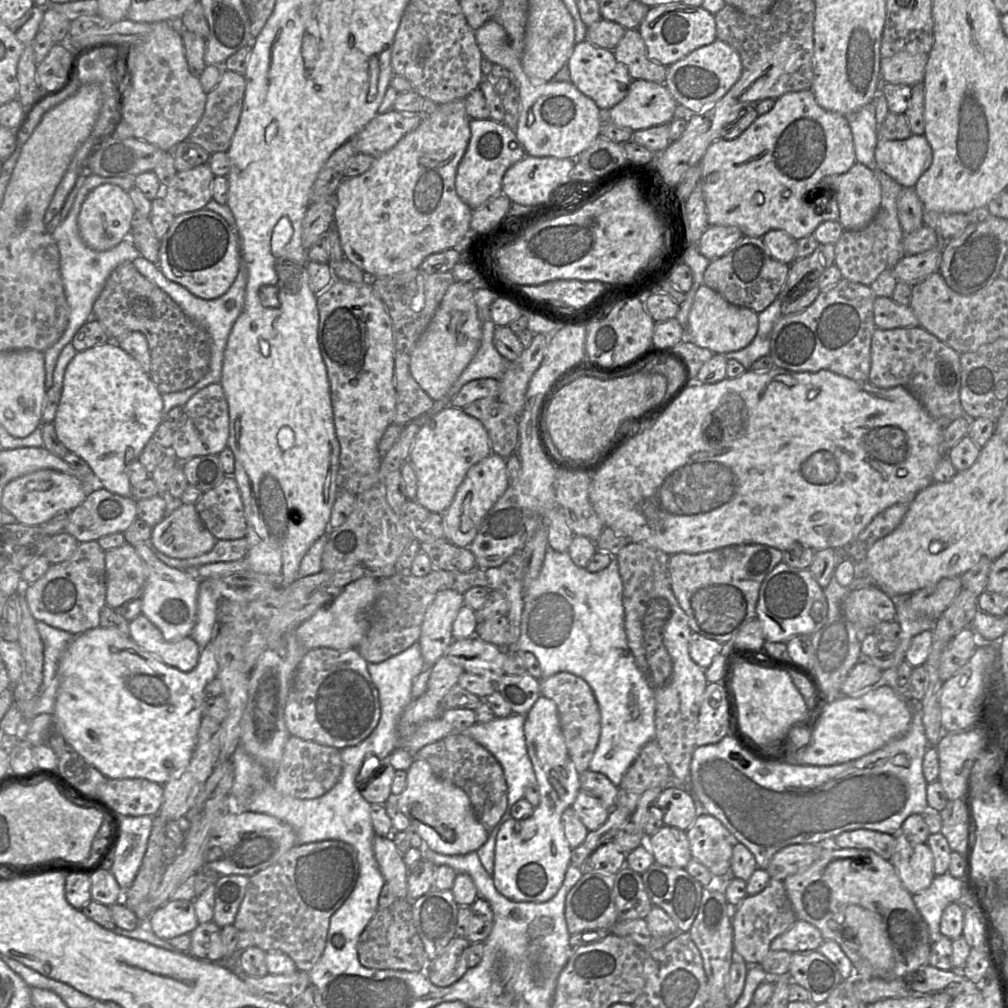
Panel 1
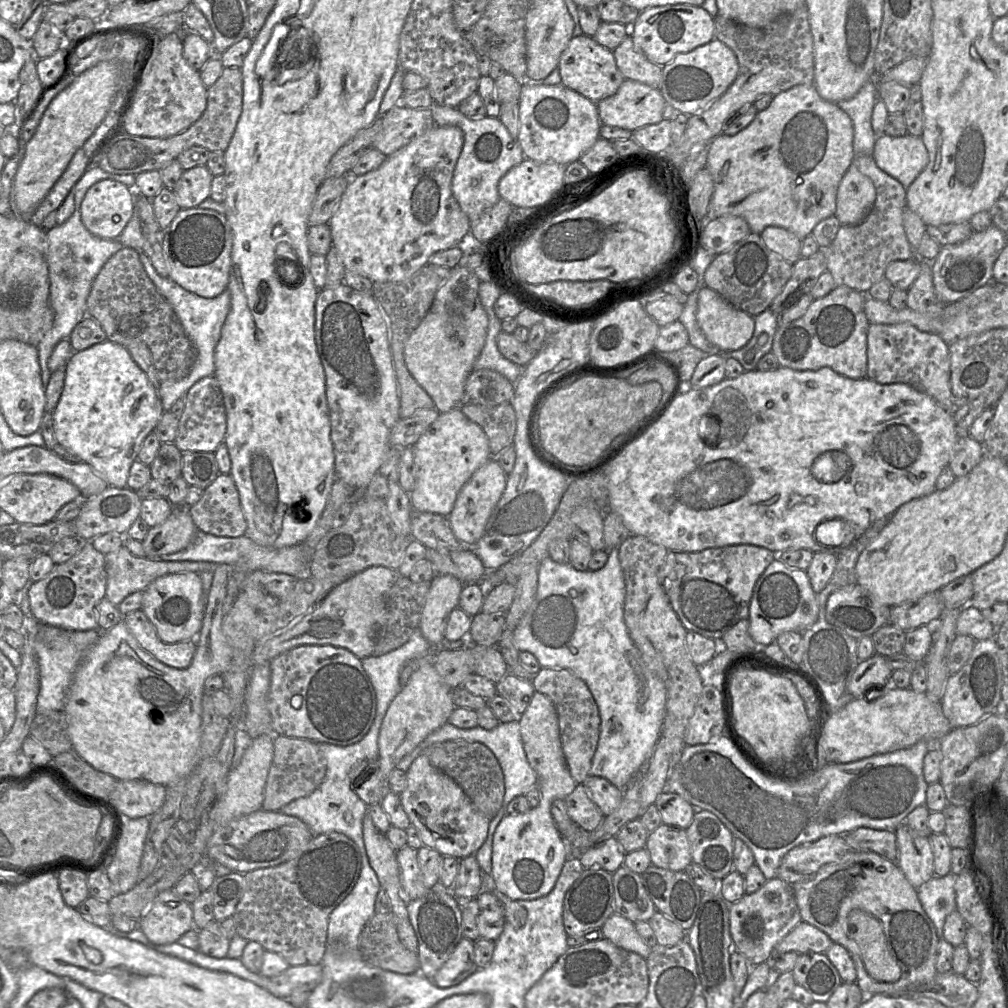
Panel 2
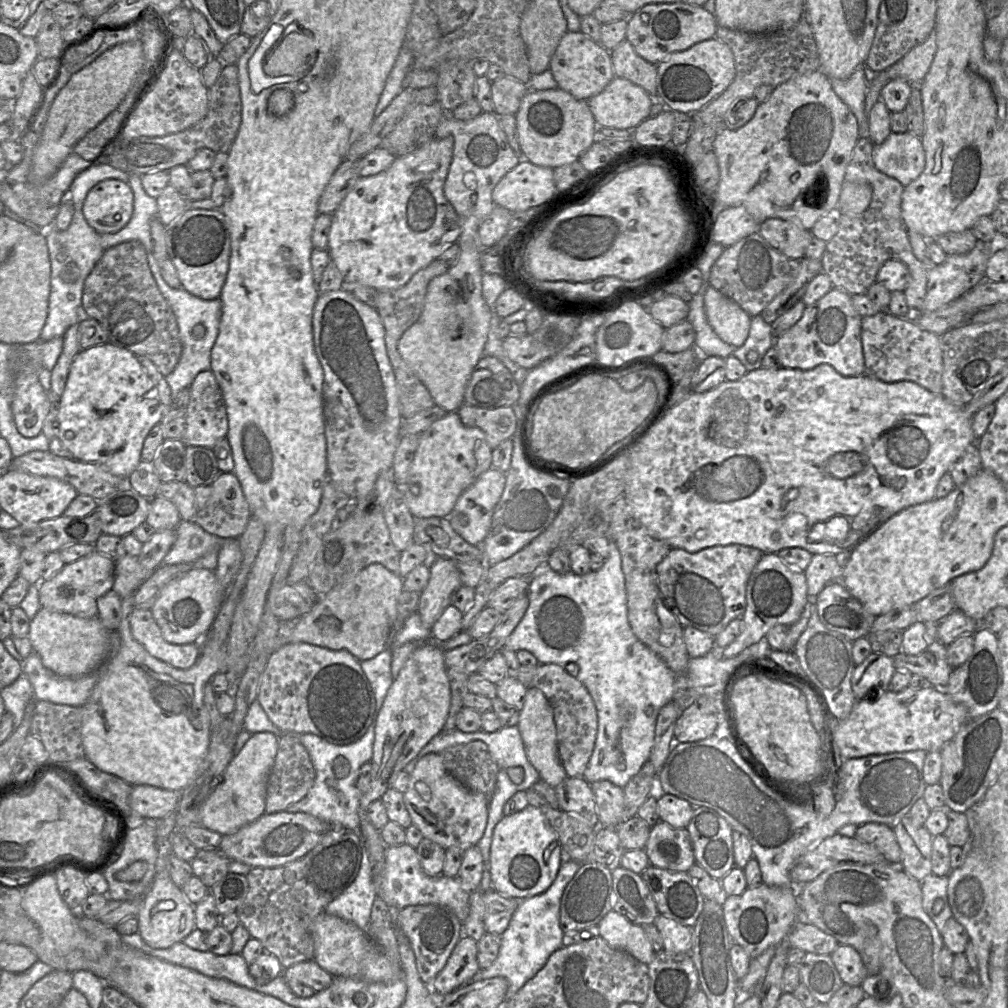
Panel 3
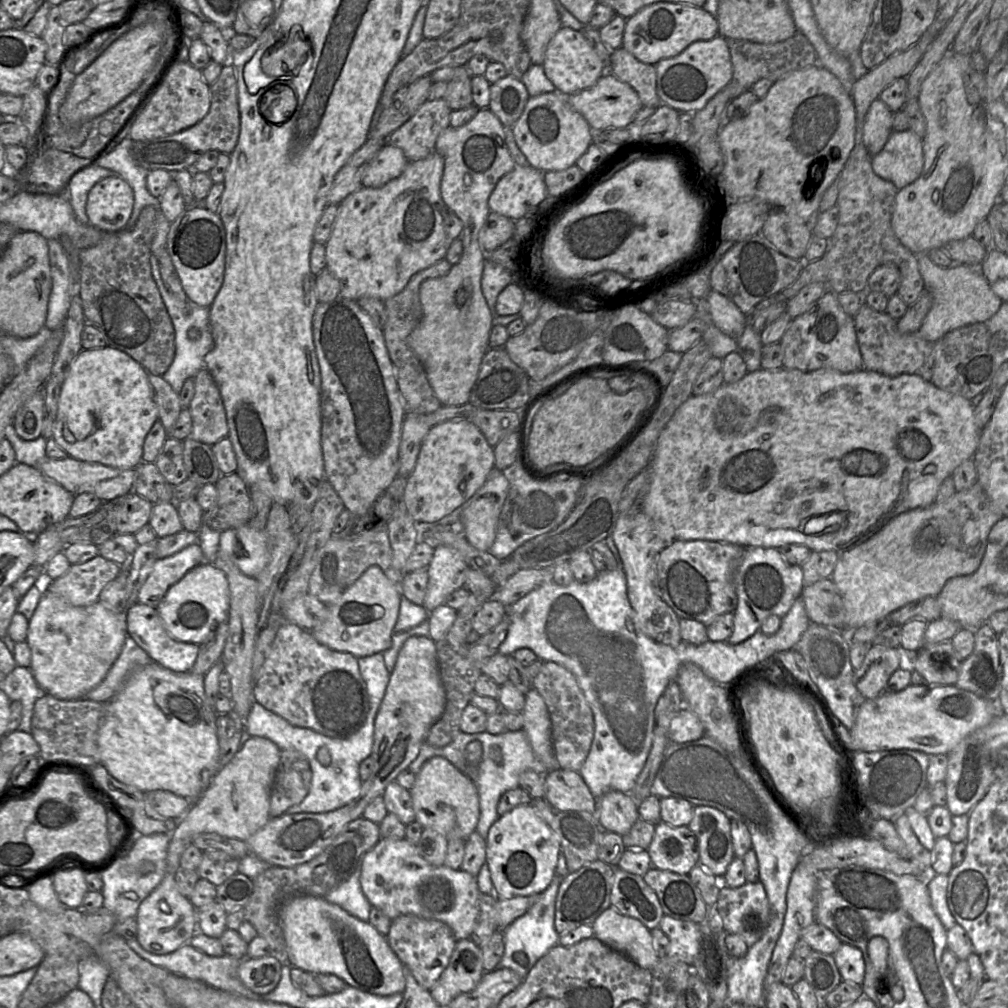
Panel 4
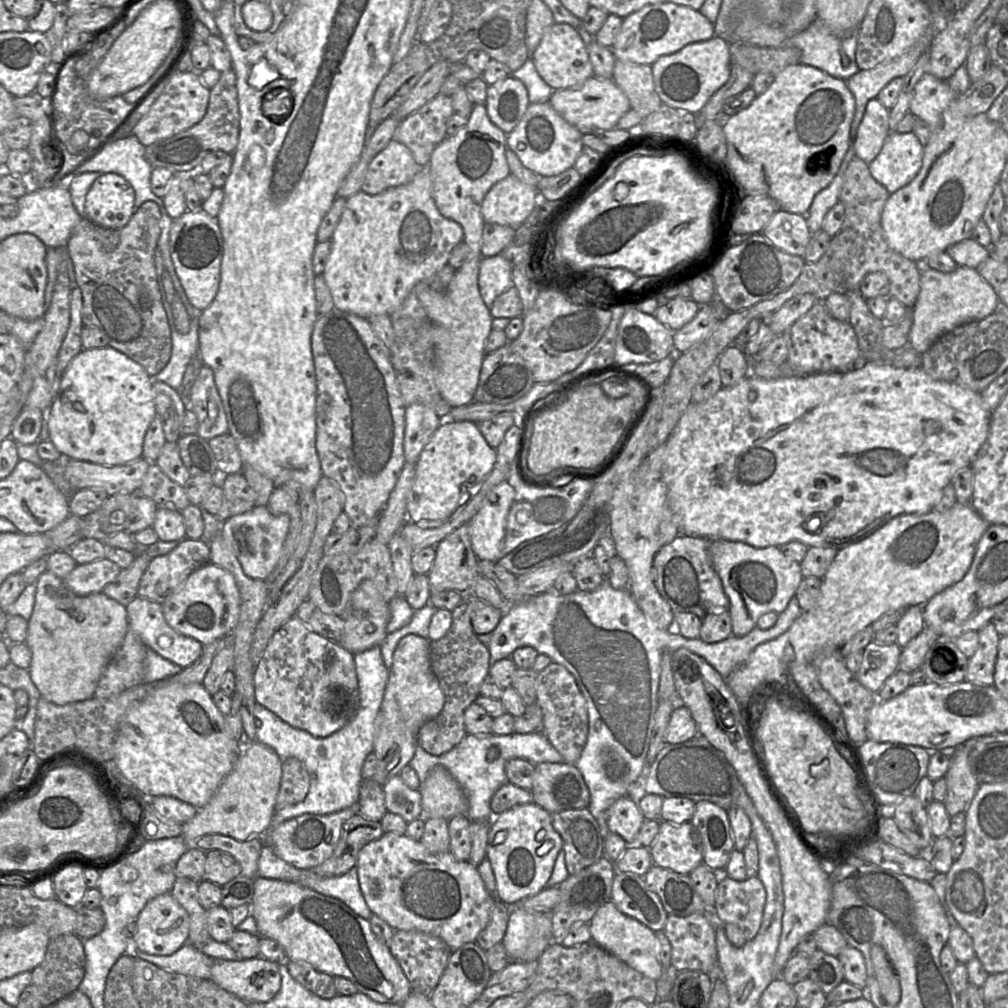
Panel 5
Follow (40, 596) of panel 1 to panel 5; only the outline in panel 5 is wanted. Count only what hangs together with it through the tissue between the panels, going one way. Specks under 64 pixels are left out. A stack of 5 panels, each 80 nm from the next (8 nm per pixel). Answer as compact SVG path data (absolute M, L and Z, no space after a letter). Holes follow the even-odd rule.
M106 558L96 559L93 562L77 564L62 580L77 596L87 596L101 592L117 577L120 570L117 564Z

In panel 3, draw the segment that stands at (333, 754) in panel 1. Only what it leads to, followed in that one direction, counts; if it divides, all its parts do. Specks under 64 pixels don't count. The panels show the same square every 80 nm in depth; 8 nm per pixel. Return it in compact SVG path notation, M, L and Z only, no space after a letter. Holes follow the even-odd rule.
M286 732L278 737L278 750L271 768L265 798L265 813L286 811L293 803L306 796L315 780L315 769L305 747L299 742L296 732Z

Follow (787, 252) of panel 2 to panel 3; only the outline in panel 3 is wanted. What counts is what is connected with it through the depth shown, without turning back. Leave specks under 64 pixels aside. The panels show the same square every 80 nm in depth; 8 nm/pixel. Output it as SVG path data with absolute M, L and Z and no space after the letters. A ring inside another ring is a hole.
M769 218L759 224L758 232L774 249L794 260L805 257L806 248L813 237L798 224L779 218Z

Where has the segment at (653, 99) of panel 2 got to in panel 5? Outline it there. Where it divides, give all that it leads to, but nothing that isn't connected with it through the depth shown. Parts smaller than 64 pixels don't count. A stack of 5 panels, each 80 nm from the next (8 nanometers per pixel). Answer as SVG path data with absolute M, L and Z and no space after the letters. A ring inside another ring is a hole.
M591 77L574 88L555 90L548 102L563 119L582 134L599 135L614 129L620 118L631 110L628 98L612 79L597 77Z

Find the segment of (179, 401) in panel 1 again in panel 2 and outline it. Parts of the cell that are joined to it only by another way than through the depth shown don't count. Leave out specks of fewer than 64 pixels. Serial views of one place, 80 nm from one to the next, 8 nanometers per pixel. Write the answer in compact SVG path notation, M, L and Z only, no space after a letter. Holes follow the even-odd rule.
M138 251L140 260L144 266L144 269L155 284L156 288L162 294L163 297L170 303L174 309L178 319L180 320L186 334L194 344L197 351L197 359L195 365L190 374L181 380L172 381L167 380L161 383L159 387L159 398L162 402L162 406L165 411L170 411L174 403L182 396L185 396L188 390L200 379L213 376L215 372L214 352L217 343L221 337L221 330L225 319L231 308L231 294L226 289L220 295L214 298L204 298L197 294L194 294L168 277L162 277L153 267L150 258L144 253L144 251Z

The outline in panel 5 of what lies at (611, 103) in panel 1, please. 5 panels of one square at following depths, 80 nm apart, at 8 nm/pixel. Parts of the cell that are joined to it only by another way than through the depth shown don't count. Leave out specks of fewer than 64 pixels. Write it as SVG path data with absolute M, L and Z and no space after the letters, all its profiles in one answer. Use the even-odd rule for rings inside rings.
M566 23L549 27L530 58L541 78L554 91L580 86L594 76L589 53L578 30Z

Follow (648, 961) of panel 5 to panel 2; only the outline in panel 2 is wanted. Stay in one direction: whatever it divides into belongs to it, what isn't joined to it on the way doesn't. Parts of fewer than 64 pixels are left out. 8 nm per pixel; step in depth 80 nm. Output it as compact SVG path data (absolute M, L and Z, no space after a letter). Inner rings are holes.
M613 913L601 926L602 936L614 945L647 959L651 948L635 929L634 923Z

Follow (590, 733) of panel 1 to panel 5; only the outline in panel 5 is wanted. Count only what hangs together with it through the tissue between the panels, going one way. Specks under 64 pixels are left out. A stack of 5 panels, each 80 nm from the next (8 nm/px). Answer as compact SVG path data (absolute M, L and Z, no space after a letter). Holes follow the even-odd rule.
M551 662L536 678L536 703L543 715L543 734L561 754L564 762L575 764L586 744L589 728L586 701L574 676L561 664Z

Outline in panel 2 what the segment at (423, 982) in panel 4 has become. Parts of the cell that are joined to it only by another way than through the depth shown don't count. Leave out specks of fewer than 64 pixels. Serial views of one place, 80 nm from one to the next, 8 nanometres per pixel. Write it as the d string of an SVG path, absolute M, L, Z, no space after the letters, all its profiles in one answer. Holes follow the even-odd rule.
M438 883L427 895L411 900L407 905L408 917L417 937L419 973L430 980L463 938L461 902L452 894L452 889Z

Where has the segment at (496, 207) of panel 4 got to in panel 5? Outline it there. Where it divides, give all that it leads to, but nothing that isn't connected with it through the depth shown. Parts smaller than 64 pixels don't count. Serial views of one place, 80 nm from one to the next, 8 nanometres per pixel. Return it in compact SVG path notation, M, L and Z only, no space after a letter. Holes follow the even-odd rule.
M510 173L486 193L481 215L484 223L516 228L528 218L537 202L538 187L532 188Z

